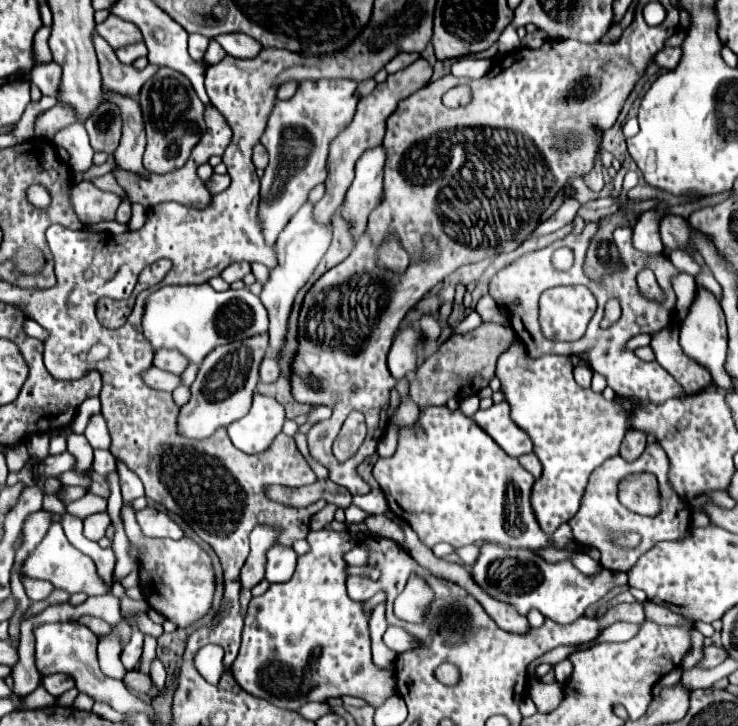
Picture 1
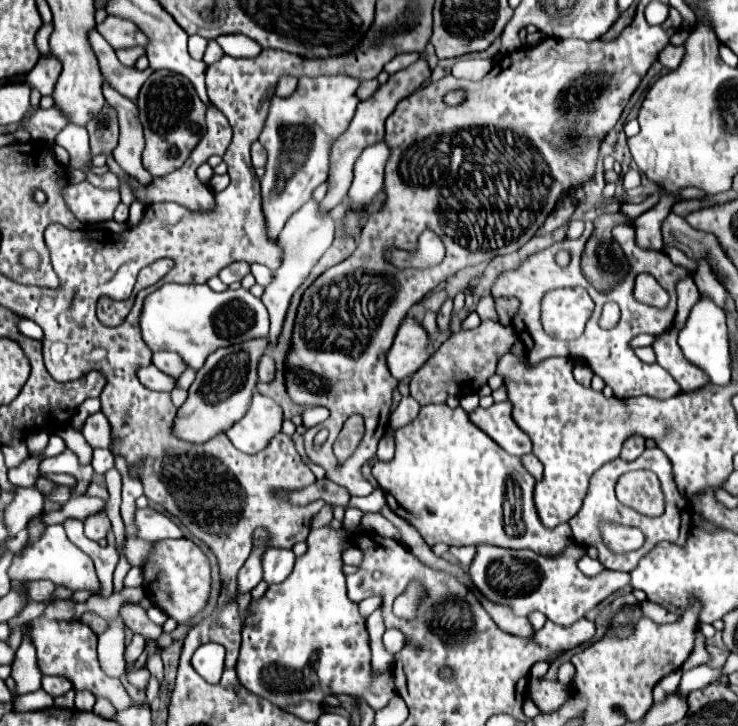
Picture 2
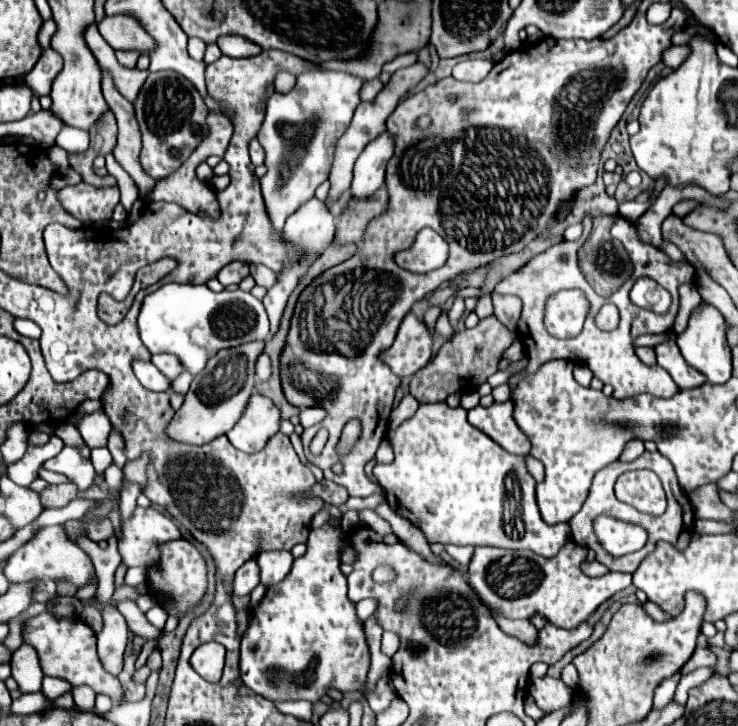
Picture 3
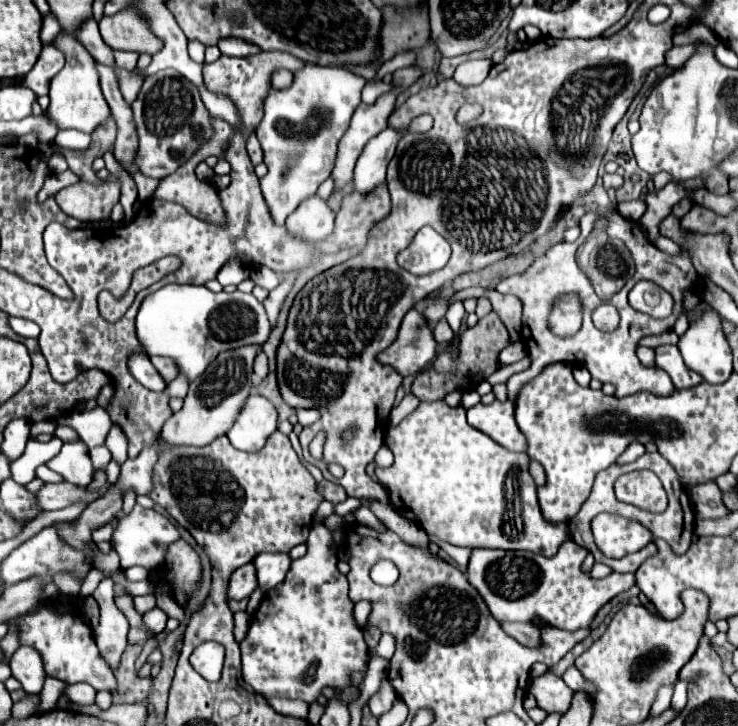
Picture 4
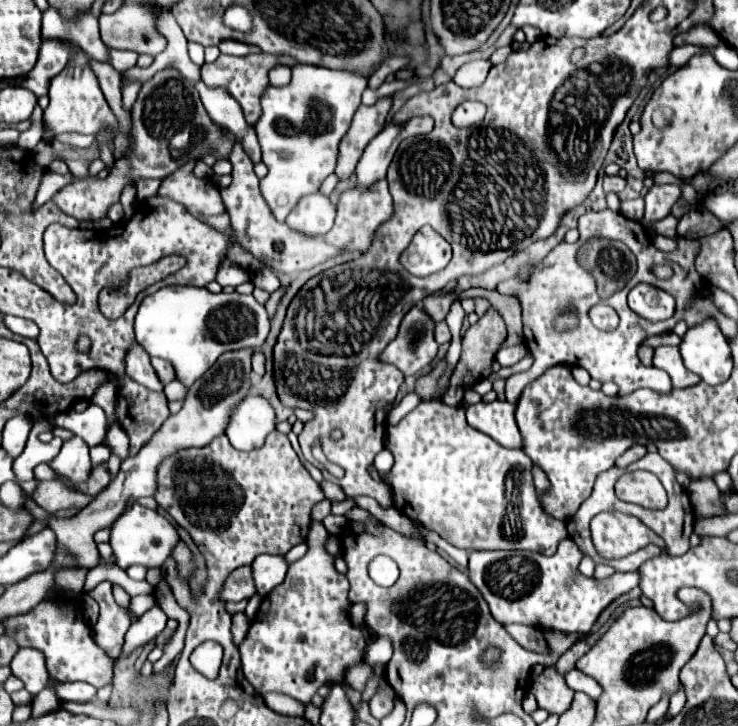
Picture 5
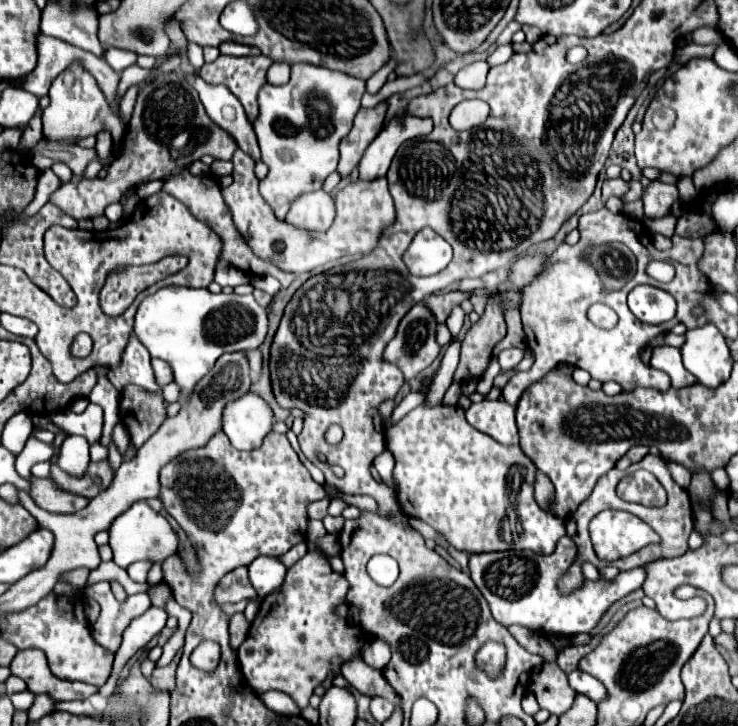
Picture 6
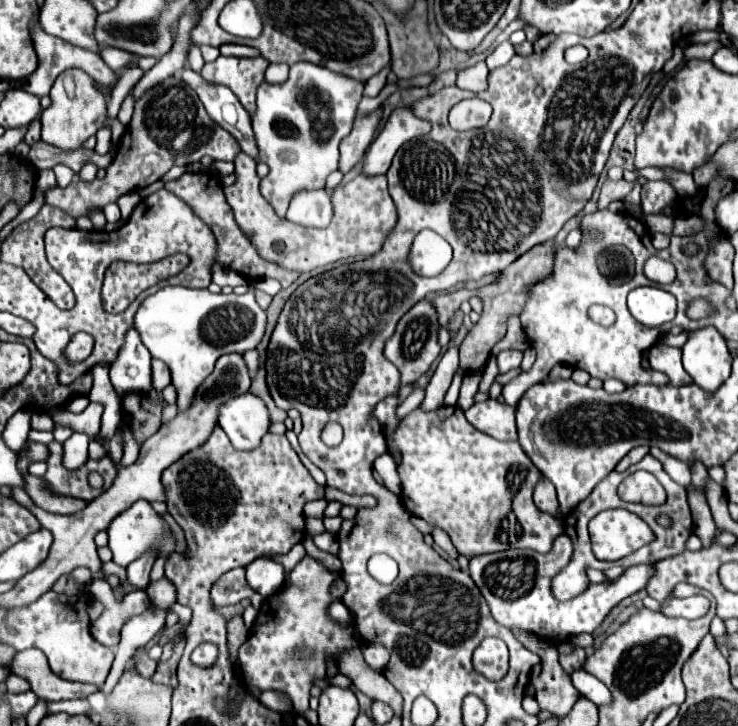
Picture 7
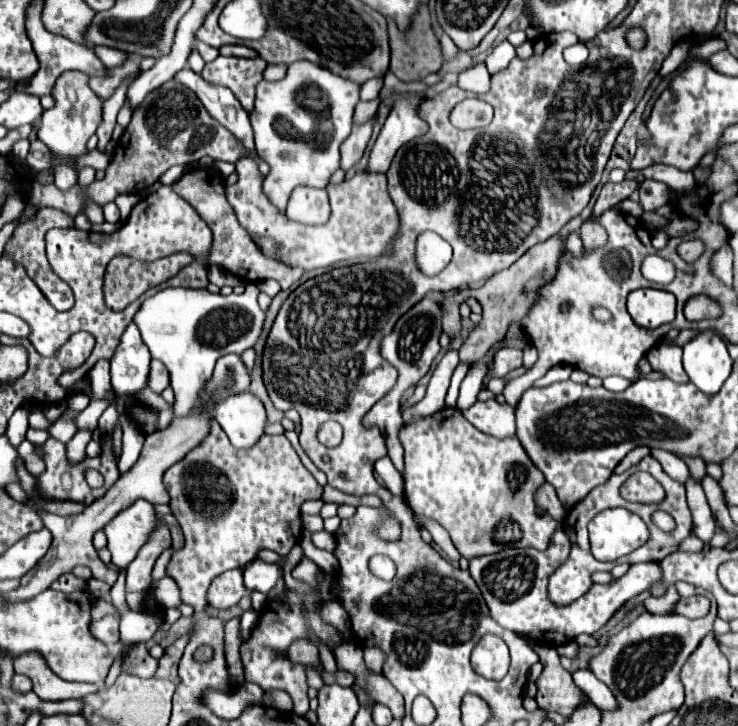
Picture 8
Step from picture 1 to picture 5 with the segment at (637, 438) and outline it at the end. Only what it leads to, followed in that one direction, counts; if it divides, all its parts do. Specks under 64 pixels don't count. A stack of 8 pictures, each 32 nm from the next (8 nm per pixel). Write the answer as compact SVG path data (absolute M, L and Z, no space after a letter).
M634 444L634 446L630 446L618 460L616 460L616 466L620 466L620 468L626 468L628 464L632 464L632 462L636 462L640 456L644 456L646 454L646 448L642 446L642 444Z

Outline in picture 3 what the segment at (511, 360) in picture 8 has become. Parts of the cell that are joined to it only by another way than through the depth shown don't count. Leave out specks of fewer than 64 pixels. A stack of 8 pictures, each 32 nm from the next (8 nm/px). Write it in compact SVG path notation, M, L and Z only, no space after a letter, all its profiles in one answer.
M516 340L506 352L504 352L504 356L506 358L510 358L512 362L518 362L518 360L522 360L524 356L526 356L526 352L524 352L524 344L520 342L520 340Z

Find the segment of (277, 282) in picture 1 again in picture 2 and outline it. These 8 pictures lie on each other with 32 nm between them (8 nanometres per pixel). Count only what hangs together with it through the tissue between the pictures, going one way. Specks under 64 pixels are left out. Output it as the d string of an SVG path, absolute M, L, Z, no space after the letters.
M308 200L290 220L286 222L284 230L278 236L278 246L282 248L282 264L272 272L272 282L264 288L262 302L270 314L270 344L278 342L278 336L282 334L284 318L290 306L290 300L294 292L302 286L302 282L308 278L310 270L316 266L316 262L322 258L322 254L328 250L334 238L334 220L330 216L320 216L316 212L318 202Z

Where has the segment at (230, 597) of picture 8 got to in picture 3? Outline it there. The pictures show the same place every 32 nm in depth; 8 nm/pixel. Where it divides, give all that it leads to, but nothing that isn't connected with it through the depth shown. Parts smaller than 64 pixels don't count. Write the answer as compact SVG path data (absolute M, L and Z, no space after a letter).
M252 556L234 578L234 596L246 596L260 584L260 568L258 568L258 556Z

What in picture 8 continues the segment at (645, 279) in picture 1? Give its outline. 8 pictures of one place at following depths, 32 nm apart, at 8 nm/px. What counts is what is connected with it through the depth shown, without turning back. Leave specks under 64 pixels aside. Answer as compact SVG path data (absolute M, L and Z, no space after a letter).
M640 288L628 294L628 312L644 328L658 328L674 320L676 298L660 288Z

